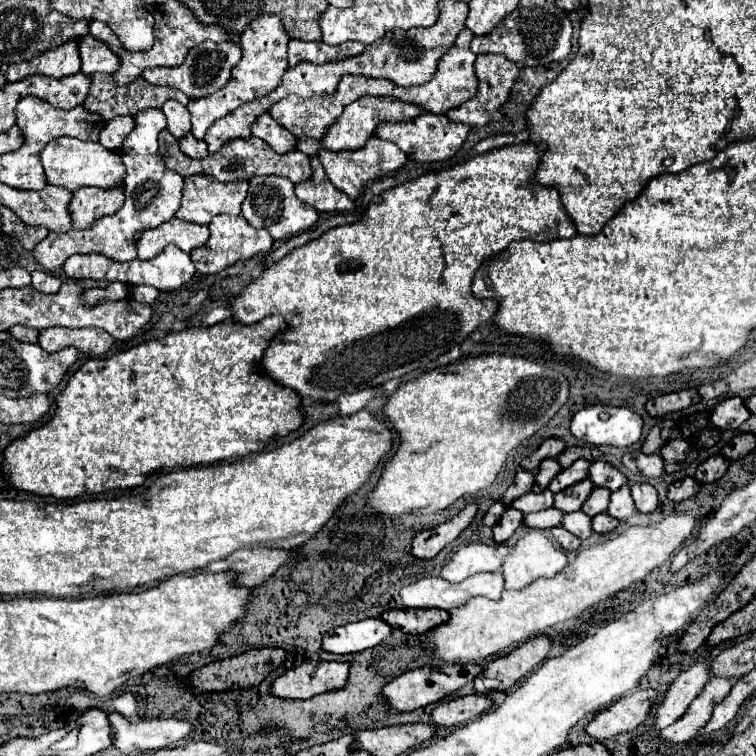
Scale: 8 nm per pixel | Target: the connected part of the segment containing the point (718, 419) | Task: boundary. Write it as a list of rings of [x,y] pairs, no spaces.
[[[731,397],[731,399],[721,401],[715,407],[711,421],[719,429],[739,429],[741,423],[747,421],[749,417],[751,417],[751,413],[747,411],[745,401],[741,397]]]

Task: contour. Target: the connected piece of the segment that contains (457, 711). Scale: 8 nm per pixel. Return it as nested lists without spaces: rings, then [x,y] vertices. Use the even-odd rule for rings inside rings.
[[[465,695],[465,697],[457,697],[451,701],[445,701],[441,705],[437,705],[431,713],[433,723],[441,725],[441,727],[453,727],[459,723],[467,723],[471,719],[477,719],[481,713],[489,711],[493,707],[493,701],[487,695]]]

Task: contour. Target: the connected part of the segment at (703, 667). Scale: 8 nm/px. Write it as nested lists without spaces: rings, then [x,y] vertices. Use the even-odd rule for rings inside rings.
[[[695,663],[693,667],[683,671],[671,683],[667,695],[663,697],[663,701],[655,713],[655,719],[653,719],[653,727],[663,729],[663,727],[675,723],[677,719],[681,719],[683,711],[687,711],[687,707],[693,703],[695,695],[699,695],[699,691],[703,691],[703,687],[709,679],[711,679],[711,663]]]

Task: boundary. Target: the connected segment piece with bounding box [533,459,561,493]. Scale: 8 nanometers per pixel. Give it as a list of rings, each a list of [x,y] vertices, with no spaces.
[[[545,459],[541,465],[539,465],[539,471],[537,471],[537,477],[535,477],[535,485],[533,485],[533,491],[535,493],[541,493],[549,487],[551,479],[561,471],[557,459]]]

